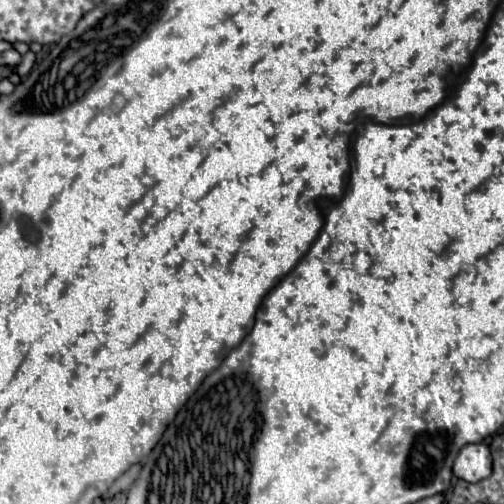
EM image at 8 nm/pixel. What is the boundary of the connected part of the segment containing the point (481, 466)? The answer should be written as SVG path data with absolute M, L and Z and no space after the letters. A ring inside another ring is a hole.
M485 443L465 445L453 465L453 473L469 483L477 483L491 475L491 453Z

